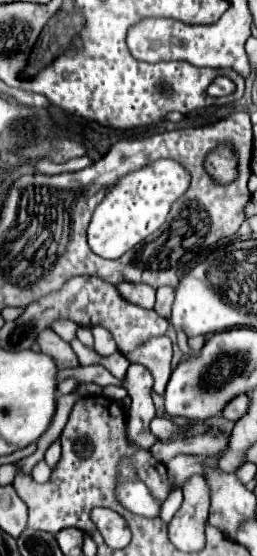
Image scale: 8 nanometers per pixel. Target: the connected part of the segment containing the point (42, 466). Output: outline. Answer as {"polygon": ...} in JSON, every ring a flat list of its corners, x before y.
{"polygon":[[42,461,42,463,38,463,38,465,32,469,32,477,34,477,34,481,44,483,44,481,50,479,50,471,52,471,52,469,48,467,48,463]]}

